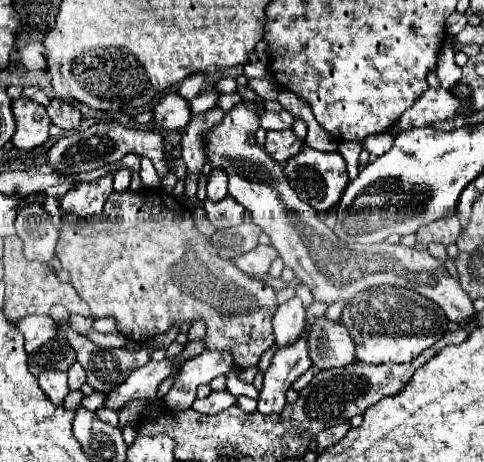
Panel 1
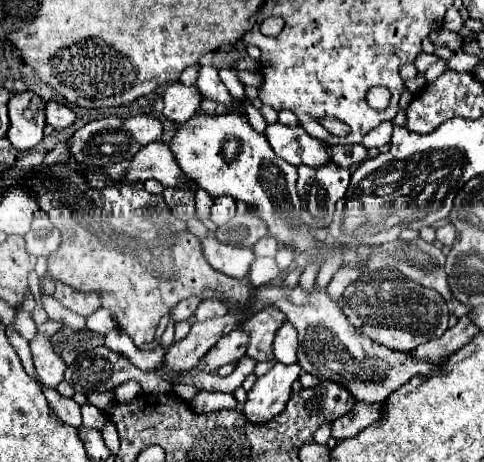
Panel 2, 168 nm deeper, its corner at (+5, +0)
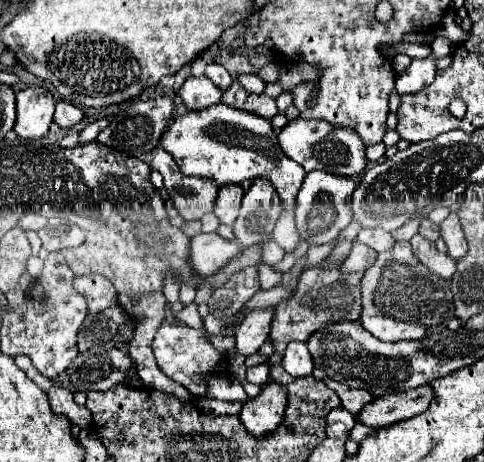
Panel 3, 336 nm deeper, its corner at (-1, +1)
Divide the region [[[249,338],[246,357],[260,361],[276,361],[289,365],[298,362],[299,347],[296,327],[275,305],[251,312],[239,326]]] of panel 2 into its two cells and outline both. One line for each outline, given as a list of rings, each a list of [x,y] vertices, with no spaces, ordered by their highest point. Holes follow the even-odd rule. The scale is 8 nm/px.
[[[267,305],[251,312],[239,326],[249,338],[245,356],[256,362],[275,359],[273,352],[275,333],[285,320],[287,317],[275,305]]]
[[[285,320],[275,333],[273,352],[276,361],[289,365],[298,362],[297,351],[299,347],[296,327]]]

